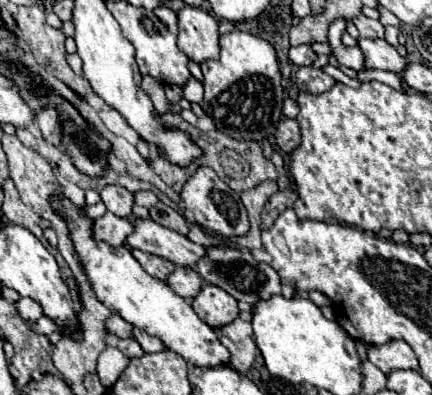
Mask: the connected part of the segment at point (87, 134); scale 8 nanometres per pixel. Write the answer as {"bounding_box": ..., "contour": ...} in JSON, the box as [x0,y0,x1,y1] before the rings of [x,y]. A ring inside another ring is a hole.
{"bounding_box":[59,118,111,178],"contour":[[[71,118],[63,120],[61,124],[61,142],[59,148],[71,158],[73,166],[87,174],[89,178],[105,176],[109,164],[107,156],[111,152],[111,142],[103,138],[91,122],[87,126],[75,124]]]}

